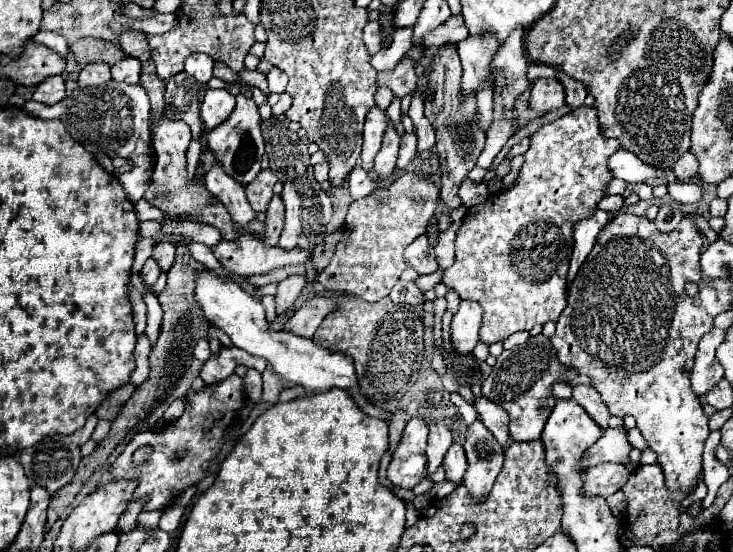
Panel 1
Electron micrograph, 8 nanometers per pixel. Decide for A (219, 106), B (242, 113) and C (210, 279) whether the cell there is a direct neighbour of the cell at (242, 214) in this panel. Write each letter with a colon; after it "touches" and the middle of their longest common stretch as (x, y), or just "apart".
A: apart
B: touches (228, 174)
C: apart

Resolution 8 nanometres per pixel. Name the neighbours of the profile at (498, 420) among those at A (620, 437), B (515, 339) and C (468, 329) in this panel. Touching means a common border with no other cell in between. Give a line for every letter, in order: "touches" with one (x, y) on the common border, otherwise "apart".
A: apart
B: apart
C: apart

